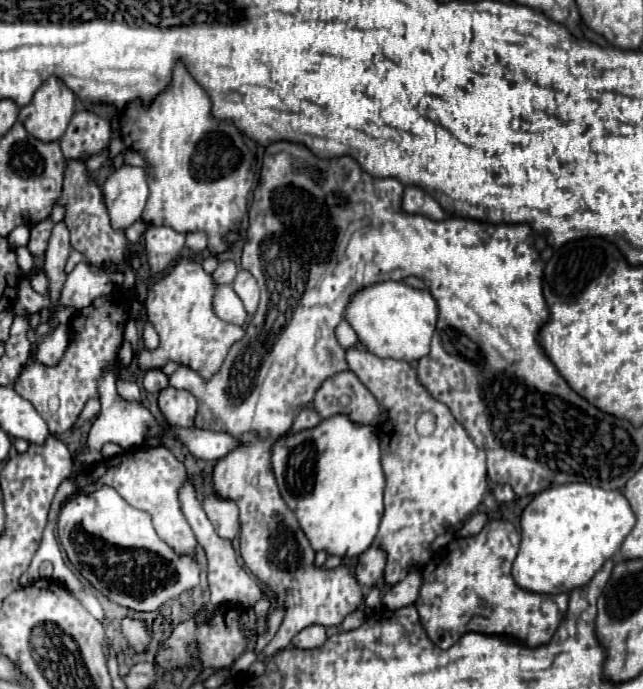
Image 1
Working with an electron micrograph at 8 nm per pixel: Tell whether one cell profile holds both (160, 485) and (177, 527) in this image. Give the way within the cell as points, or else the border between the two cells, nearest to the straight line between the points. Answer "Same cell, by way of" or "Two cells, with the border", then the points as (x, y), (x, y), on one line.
Same cell, by way of (172, 506)

